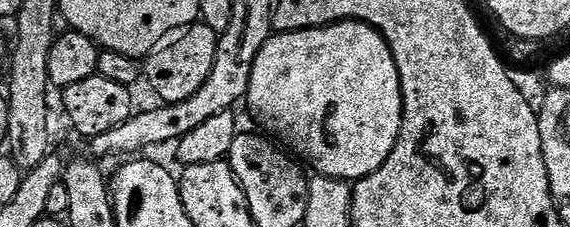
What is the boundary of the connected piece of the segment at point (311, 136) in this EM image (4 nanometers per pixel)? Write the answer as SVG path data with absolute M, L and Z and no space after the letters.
M336 23L330 27L312 27L306 31L282 31L270 34L263 49L259 49L259 57L255 57L255 65L251 69L248 103L249 111L253 114L254 121L261 126L258 128L262 132L268 133L274 140L284 144L298 160L304 161L310 168L313 166L312 170L316 174L326 175L332 179L356 181L378 171L383 161L387 161L401 128L401 82L393 54L380 31L368 27L365 23Z

